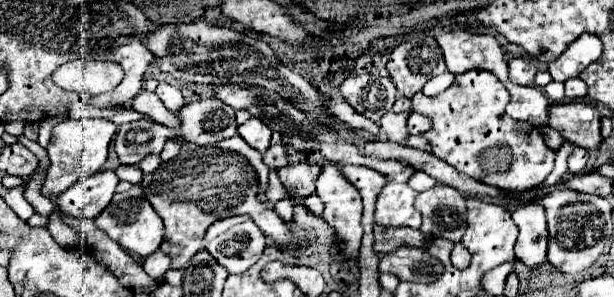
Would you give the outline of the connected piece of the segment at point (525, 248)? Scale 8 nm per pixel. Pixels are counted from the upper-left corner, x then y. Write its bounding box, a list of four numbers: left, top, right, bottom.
[513,203,547,267]

